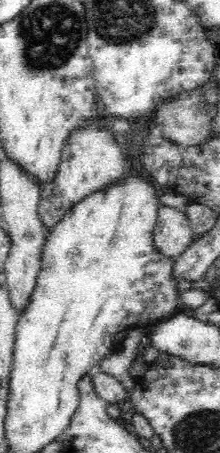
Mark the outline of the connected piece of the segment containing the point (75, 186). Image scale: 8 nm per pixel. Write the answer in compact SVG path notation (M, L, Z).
M97 110L90 116L84 118L76 128L70 130L63 144L60 168L56 180L52 186L42 188L37 211L48 225L58 222L66 210L70 210L76 200L80 200L84 194L100 188L112 178L118 178L123 173L125 161L123 160L120 142L116 140L112 126L108 124L106 116L98 114Z

